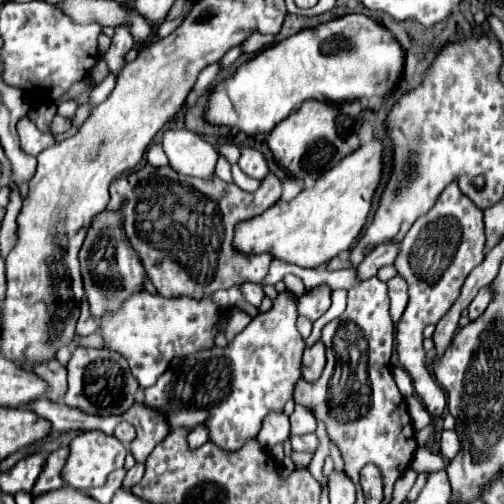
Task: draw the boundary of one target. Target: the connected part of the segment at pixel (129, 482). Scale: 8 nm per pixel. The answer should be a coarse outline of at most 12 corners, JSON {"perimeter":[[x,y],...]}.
{"perimeter":[[144,464],[130,468],[124,478],[124,488],[132,488],[144,476]]}

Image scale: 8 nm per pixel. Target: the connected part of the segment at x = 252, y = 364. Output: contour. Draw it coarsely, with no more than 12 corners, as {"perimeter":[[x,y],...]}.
{"perimeter":[[282,290],[226,348],[144,390],[170,428],[236,450],[282,410],[306,348]]}

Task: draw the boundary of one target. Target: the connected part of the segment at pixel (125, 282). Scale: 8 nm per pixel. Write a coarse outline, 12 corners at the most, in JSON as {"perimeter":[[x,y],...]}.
{"perimeter":[[100,212],[80,250],[98,320],[142,290],[122,216]]}

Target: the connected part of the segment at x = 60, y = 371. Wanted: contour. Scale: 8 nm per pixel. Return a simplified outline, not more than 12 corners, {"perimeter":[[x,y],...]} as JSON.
{"perimeter":[[58,360],[26,366],[42,376],[50,400],[66,392],[66,368]]}

